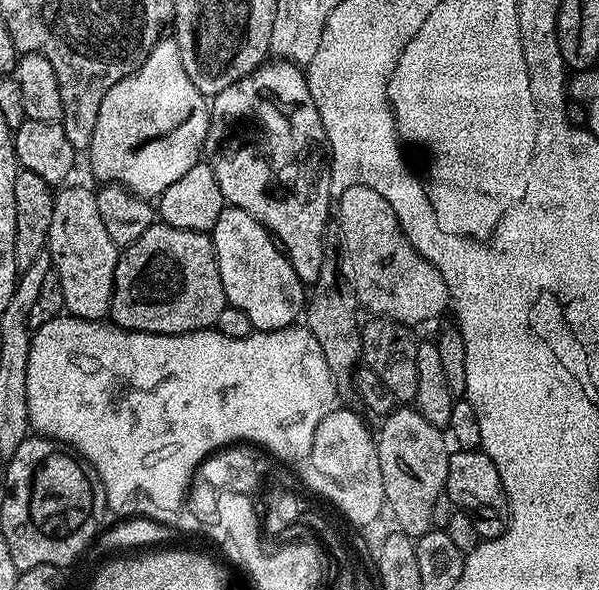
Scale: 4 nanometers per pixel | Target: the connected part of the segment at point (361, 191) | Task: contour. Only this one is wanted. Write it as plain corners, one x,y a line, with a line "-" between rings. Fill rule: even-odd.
351,185
339,197
335,215
346,245
345,266
358,304
373,317
418,325
441,315
450,306
449,290
435,265
407,241
395,209
375,189

